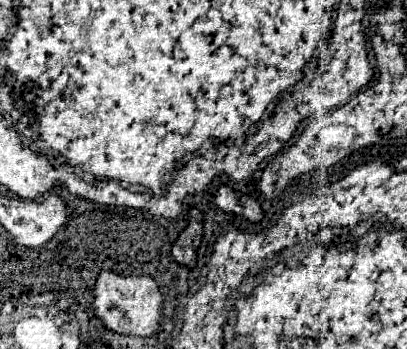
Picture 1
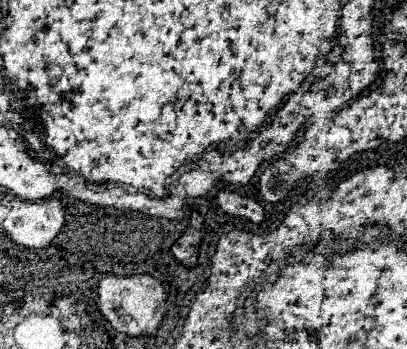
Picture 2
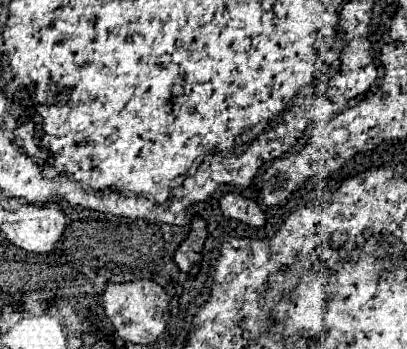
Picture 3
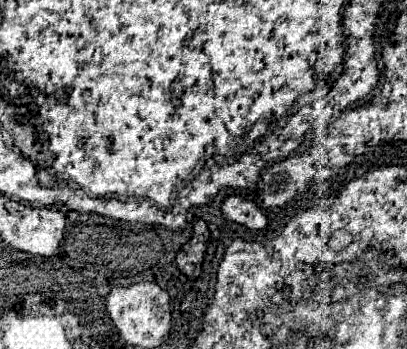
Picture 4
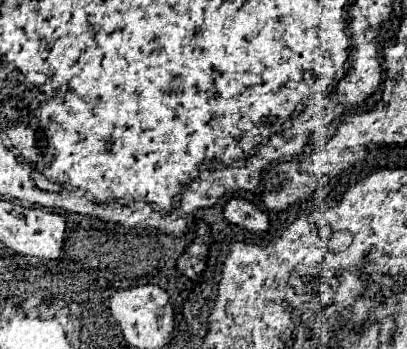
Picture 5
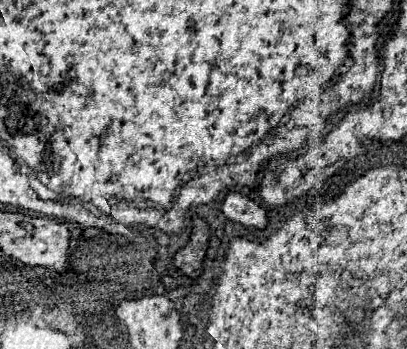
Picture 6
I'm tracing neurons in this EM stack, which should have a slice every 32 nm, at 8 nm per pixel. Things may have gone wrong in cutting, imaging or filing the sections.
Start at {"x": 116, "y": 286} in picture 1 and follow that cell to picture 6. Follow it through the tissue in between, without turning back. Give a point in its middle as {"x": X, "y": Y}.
{"x": 155, "y": 328}

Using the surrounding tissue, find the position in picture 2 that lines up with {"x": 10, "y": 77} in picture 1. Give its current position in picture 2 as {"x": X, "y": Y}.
{"x": 9, "y": 80}

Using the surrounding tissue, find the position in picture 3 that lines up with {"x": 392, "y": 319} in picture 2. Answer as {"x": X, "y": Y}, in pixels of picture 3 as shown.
{"x": 393, "y": 320}

